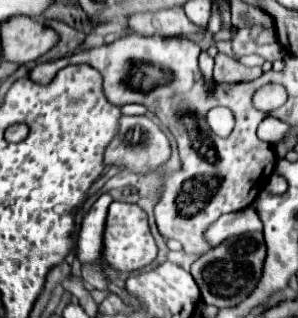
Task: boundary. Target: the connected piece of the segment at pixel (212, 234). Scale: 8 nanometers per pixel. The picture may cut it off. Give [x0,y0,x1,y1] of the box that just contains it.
[206,207,262,247]

